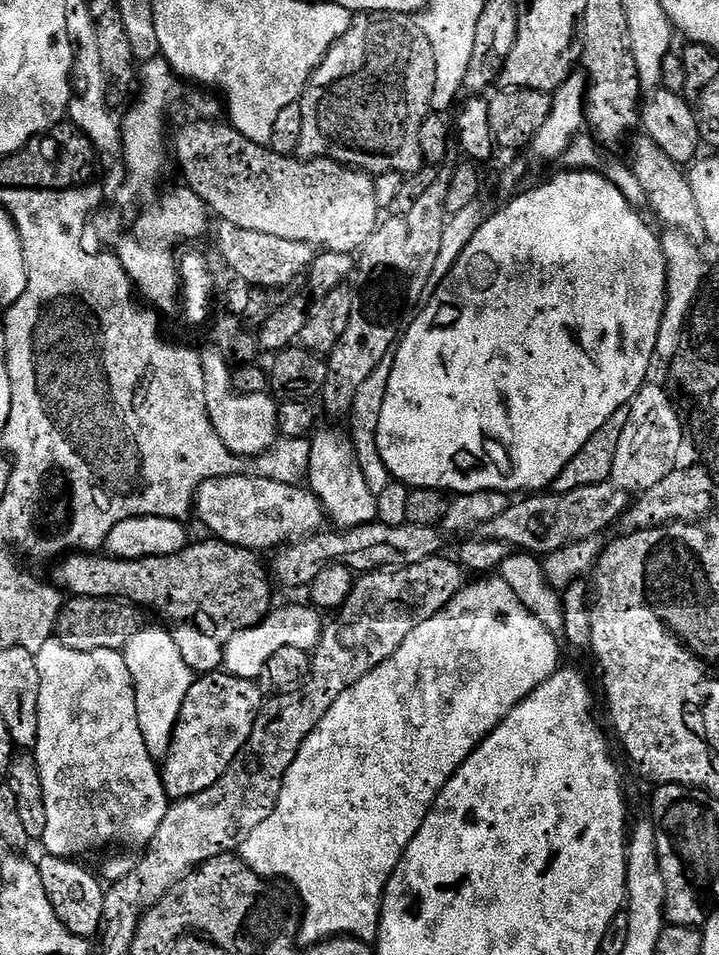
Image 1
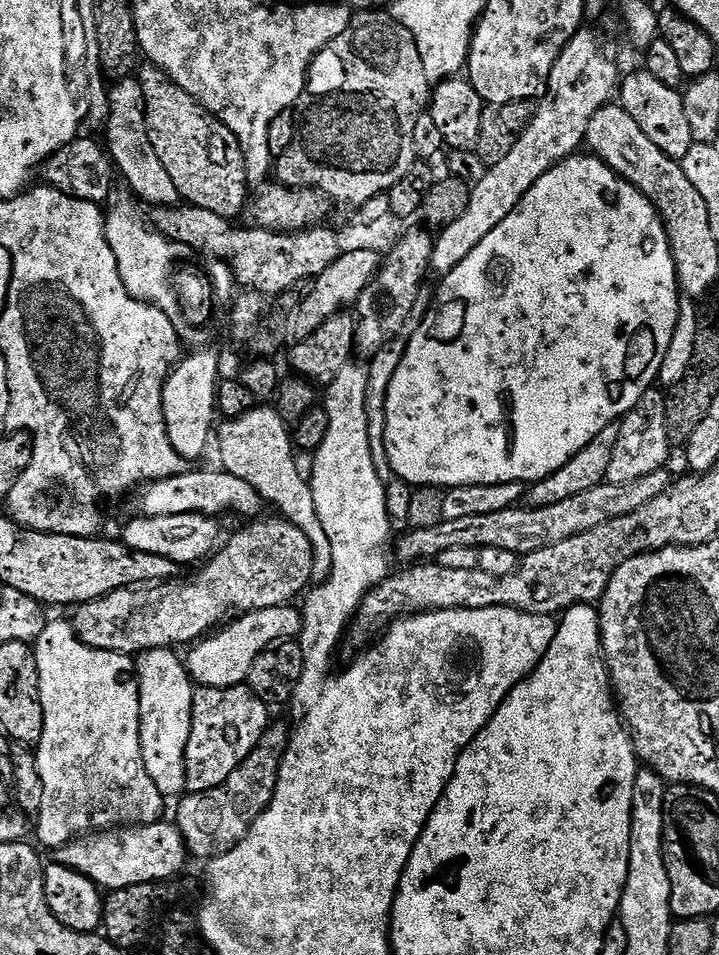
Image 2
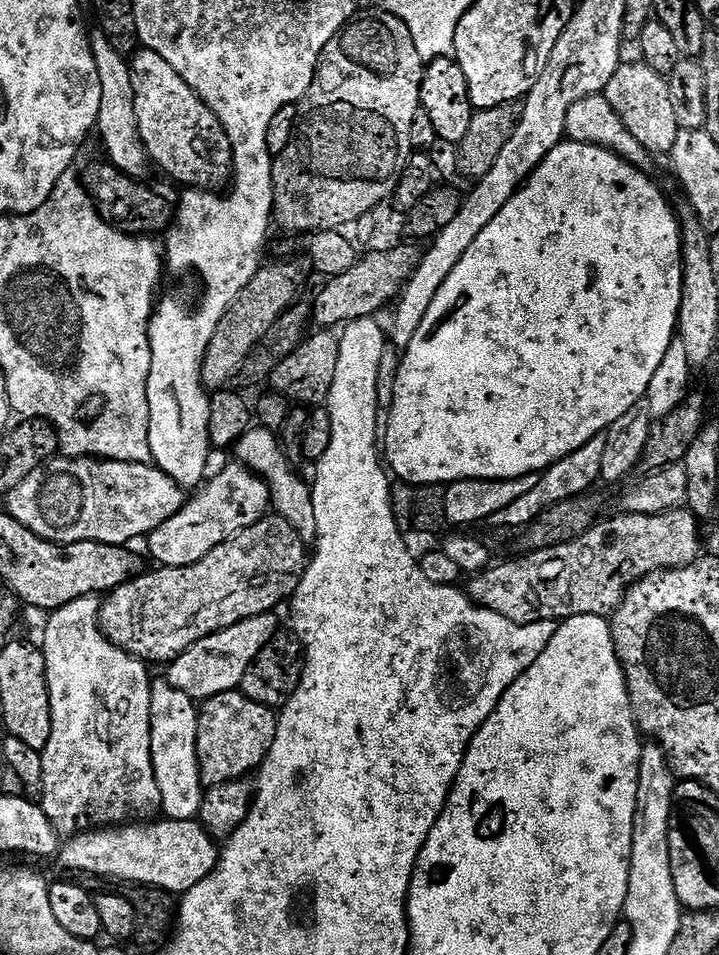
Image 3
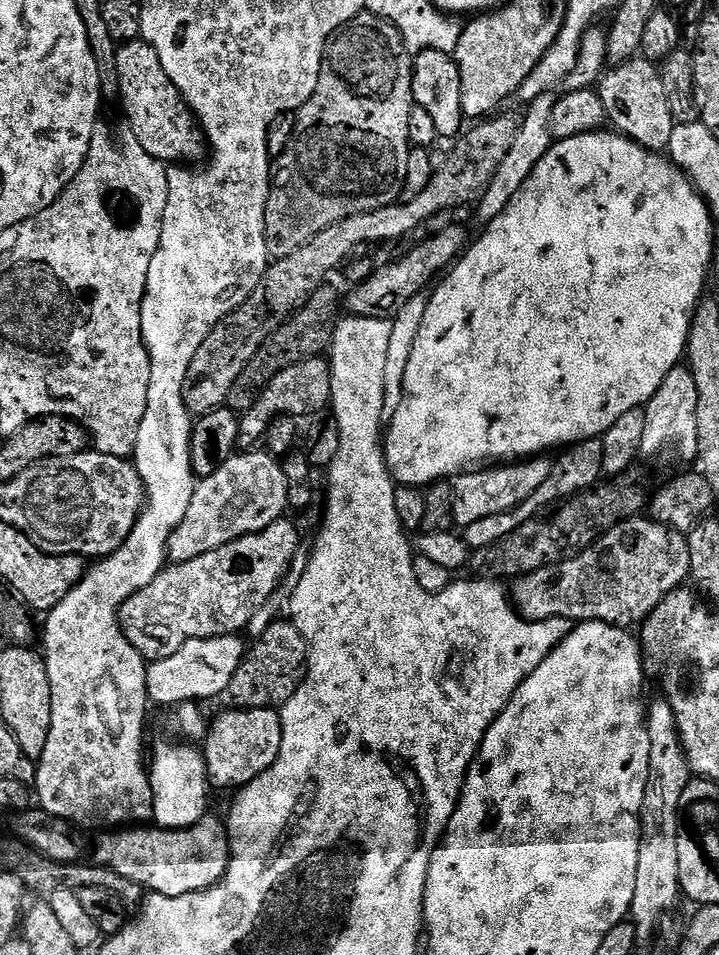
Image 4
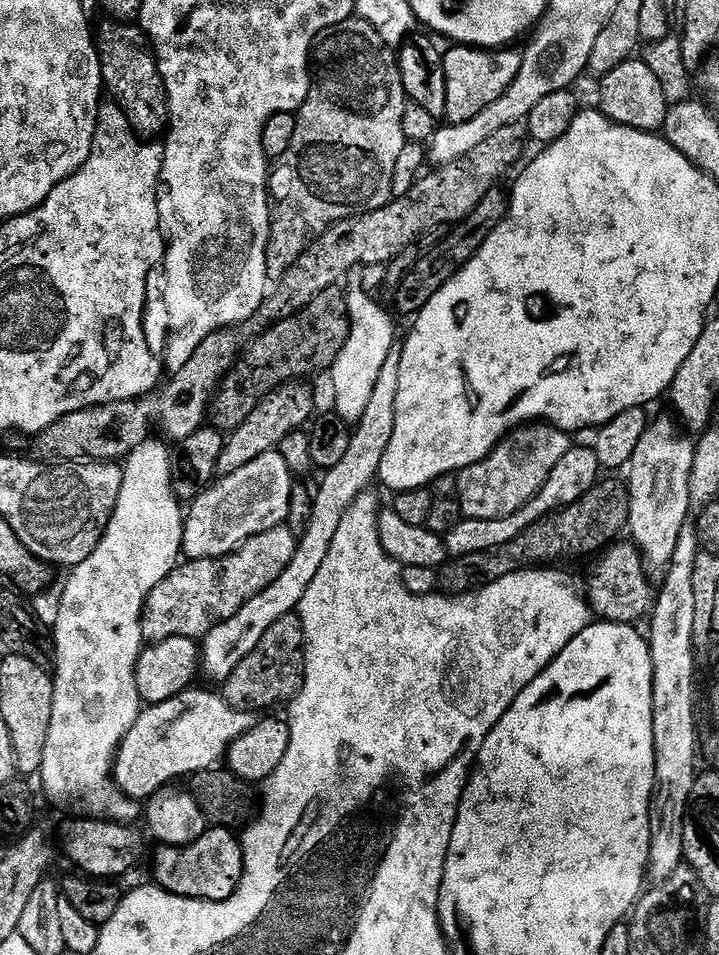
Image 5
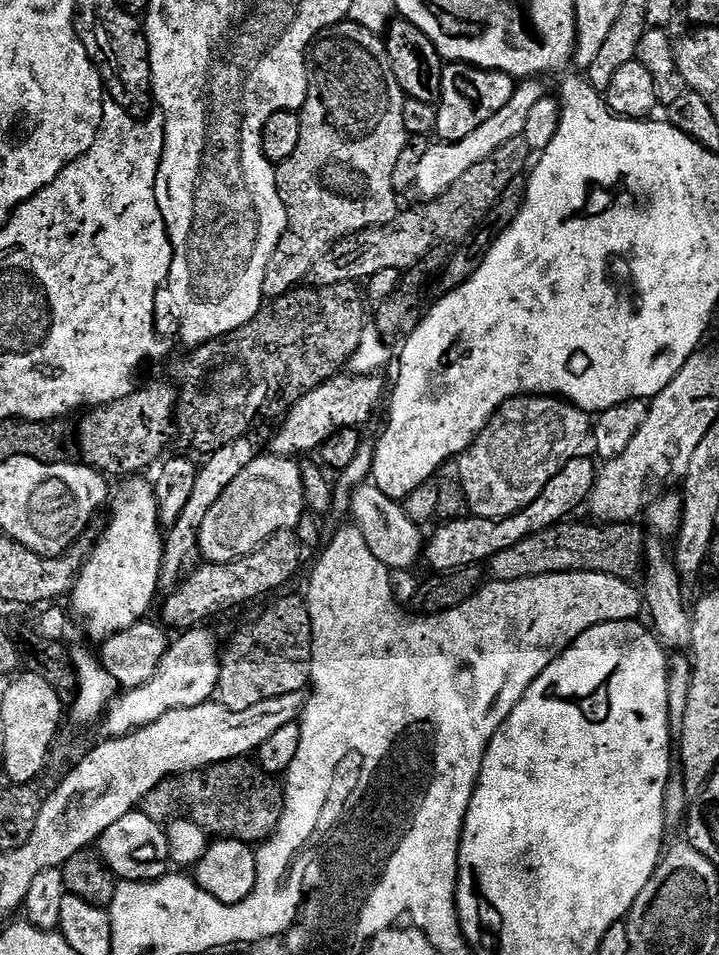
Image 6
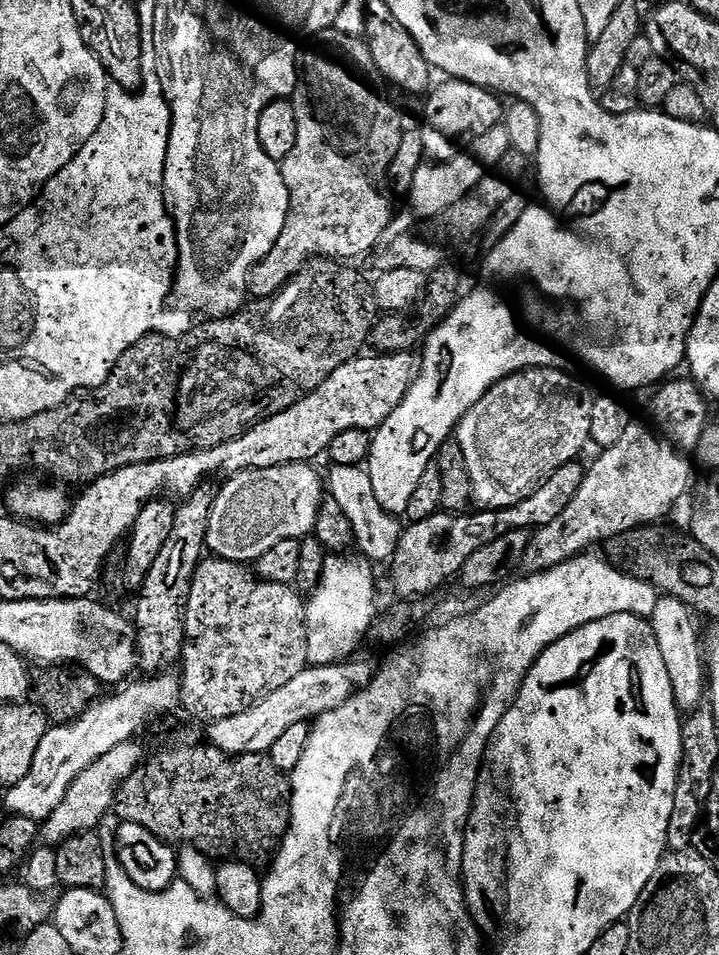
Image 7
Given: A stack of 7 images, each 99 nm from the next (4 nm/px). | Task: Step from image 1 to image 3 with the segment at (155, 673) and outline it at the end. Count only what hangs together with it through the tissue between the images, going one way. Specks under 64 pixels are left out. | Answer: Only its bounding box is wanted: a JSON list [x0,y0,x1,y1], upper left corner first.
[150,679,205,820]

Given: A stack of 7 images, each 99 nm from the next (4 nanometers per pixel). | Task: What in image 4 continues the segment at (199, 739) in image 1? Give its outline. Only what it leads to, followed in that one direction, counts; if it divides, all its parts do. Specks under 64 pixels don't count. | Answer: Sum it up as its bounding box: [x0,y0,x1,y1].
[202,707,282,790]

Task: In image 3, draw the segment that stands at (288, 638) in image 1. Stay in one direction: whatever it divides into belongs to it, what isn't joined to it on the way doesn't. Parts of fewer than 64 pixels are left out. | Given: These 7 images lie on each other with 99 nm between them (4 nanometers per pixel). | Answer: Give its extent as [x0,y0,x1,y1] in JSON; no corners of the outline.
[166,614,278,702]

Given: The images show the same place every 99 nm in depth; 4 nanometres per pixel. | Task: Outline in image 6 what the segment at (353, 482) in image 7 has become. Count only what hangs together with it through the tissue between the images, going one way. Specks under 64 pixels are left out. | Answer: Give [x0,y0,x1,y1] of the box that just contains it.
[350,482,426,569]

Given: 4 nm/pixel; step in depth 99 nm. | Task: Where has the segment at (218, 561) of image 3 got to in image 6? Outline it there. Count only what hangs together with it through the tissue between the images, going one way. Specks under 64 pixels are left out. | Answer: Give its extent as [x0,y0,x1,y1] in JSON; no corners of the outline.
[163,530,302,630]

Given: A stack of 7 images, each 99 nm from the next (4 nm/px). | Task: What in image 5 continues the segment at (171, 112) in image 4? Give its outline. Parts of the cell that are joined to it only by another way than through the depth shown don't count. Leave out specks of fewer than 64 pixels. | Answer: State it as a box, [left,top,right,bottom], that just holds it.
[94,22,168,138]

